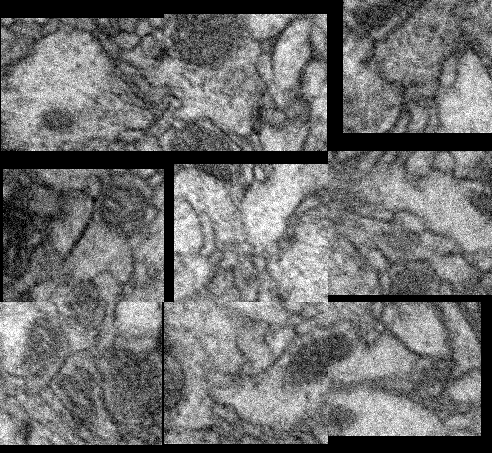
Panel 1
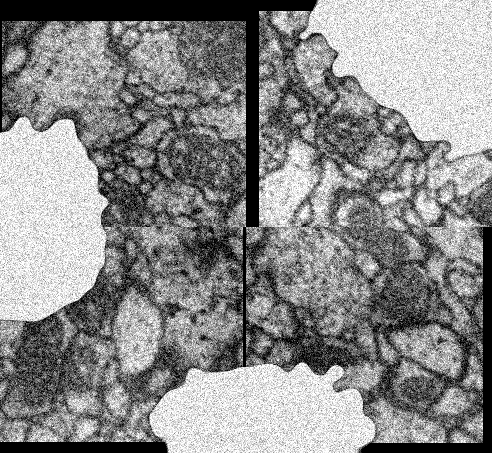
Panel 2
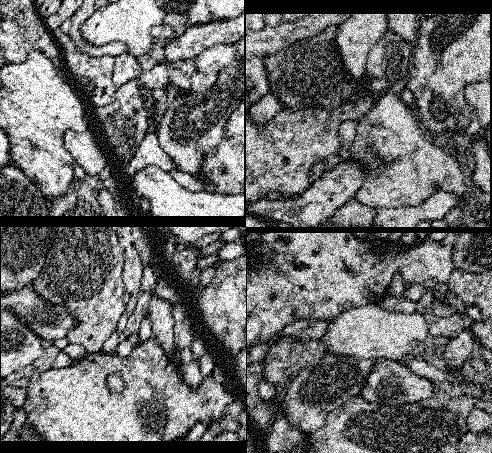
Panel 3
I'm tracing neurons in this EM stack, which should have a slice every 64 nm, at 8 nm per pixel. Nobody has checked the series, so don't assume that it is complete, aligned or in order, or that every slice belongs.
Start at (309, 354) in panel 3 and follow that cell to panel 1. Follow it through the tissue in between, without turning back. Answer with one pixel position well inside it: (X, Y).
(107, 288)

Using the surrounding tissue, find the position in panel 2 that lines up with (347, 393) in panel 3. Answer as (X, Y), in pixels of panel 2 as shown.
(79, 319)

